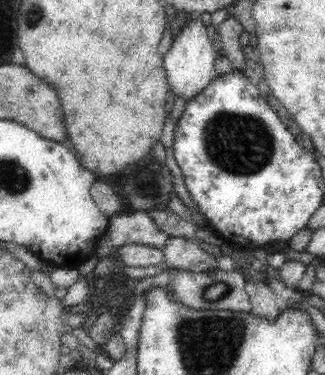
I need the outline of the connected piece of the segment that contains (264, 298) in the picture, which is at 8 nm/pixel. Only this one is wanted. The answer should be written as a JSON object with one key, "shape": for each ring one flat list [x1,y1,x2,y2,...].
{"shape":[[250,279,246,282,245,290,249,295,250,313,259,316,263,320,274,322,276,317,280,315,283,306,269,285]]}

